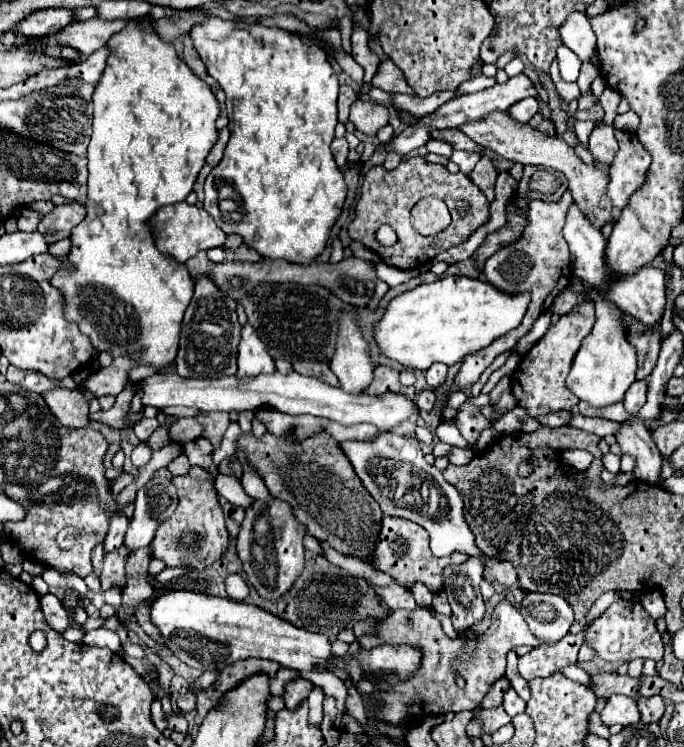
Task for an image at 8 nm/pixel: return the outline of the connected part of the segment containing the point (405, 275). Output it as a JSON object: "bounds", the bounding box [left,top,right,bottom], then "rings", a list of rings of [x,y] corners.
{"bounds":[376,263,420,287],"rings":[[[376,263],[376,275],[378,275],[378,279],[382,279],[382,281],[386,281],[390,287],[396,287],[396,285],[400,285],[400,283],[404,283],[404,281],[408,281],[410,277],[416,277],[420,271],[418,269],[410,269],[410,271],[402,271],[402,269],[396,269],[396,267],[390,267],[390,265],[386,265],[386,263]]]}

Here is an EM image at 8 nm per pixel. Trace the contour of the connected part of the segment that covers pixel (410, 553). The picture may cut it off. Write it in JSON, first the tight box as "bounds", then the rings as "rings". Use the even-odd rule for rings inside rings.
{"bounds":[372,517,452,593],"rings":[[[384,517],[382,521],[382,531],[380,531],[380,541],[376,543],[374,551],[374,561],[372,565],[378,571],[388,573],[394,577],[398,583],[408,585],[414,581],[422,581],[432,593],[442,589],[442,569],[452,563],[452,557],[434,557],[430,551],[430,537],[424,527],[418,527],[416,523],[410,523],[406,519],[398,517]]]}

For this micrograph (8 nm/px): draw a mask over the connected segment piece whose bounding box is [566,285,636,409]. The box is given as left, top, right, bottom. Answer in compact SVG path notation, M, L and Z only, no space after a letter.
M591 285L587 286L595 301L594 329L588 337L584 337L580 351L574 357L572 369L566 379L566 387L588 405L596 409L610 407L624 399L628 387L636 381L636 351L626 341L626 333L622 327L622 315L618 315L618 307L606 299Z

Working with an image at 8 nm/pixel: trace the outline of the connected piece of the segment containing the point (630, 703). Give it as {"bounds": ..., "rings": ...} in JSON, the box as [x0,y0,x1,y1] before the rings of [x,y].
{"bounds":[600,695,640,727],"rings":[[[610,695],[606,707],[600,715],[602,715],[602,723],[606,727],[616,725],[616,723],[626,727],[626,725],[634,725],[640,721],[636,699],[630,699],[624,695]]]}

